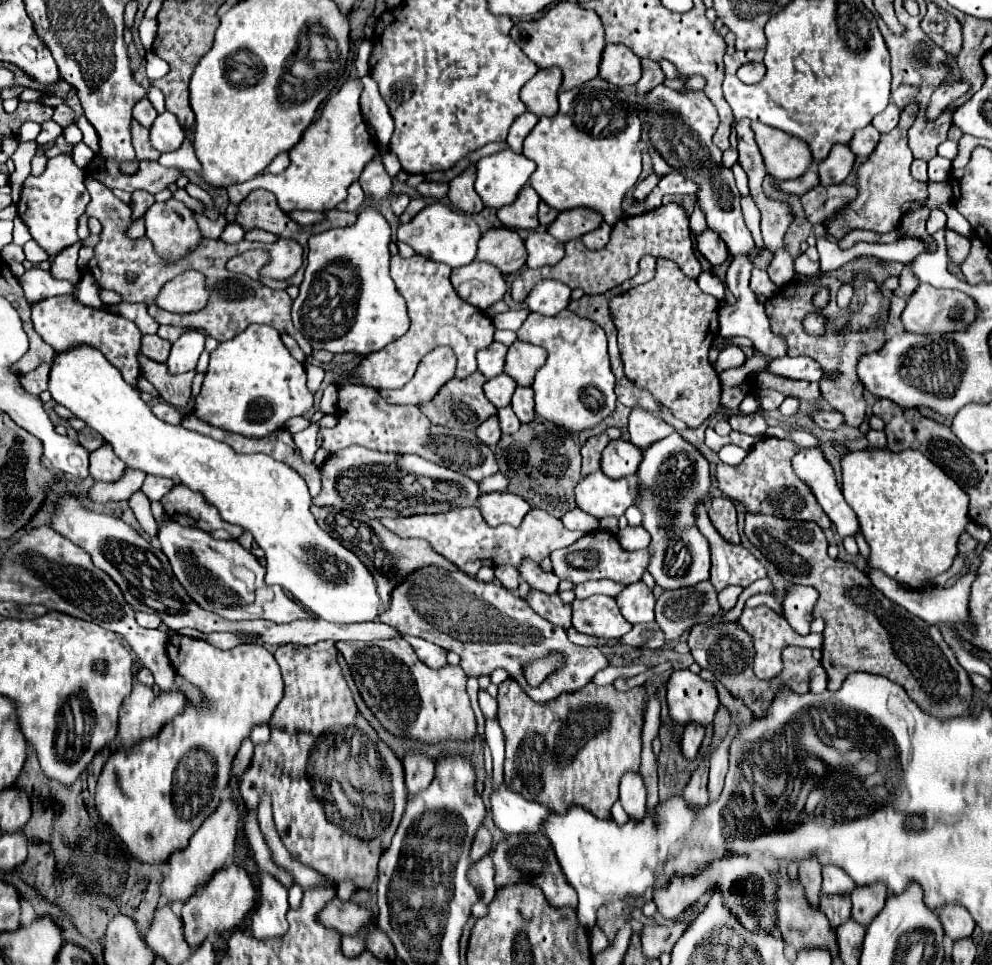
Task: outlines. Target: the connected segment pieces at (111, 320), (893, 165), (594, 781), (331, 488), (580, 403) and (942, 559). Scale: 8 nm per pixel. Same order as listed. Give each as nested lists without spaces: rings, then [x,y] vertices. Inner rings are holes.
[[[55,295],[55,297],[47,297],[43,301],[37,301],[31,305],[31,311],[33,311],[35,331],[57,353],[61,353],[69,347],[81,345],[81,343],[97,347],[121,371],[125,381],[129,381],[131,385],[137,383],[137,375],[139,375],[137,353],[139,353],[139,345],[141,345],[141,331],[137,329],[135,323],[131,323],[119,315],[113,315],[105,309],[93,309],[87,305],[81,305],[81,303],[73,301],[69,295]]]
[[[909,101],[901,111],[899,125],[891,133],[881,135],[881,141],[879,141],[879,147],[875,147],[875,153],[871,153],[871,157],[859,167],[857,171],[859,197],[843,211],[843,217],[839,213],[839,217],[833,217],[831,221],[825,223],[825,227],[831,231],[833,237],[843,237],[845,233],[853,229],[869,229],[877,233],[893,231],[899,225],[901,207],[905,203],[927,199],[927,183],[913,179],[909,173],[913,155],[907,145],[907,131],[913,125],[917,113],[919,113],[919,103]]]
[[[511,677],[499,685],[499,723],[505,735],[505,785],[529,797],[529,801],[539,801],[549,805],[553,811],[561,813],[565,807],[579,805],[591,811],[599,819],[611,817],[611,807],[619,797],[619,781],[627,771],[637,771],[641,765],[641,731],[643,731],[643,711],[645,711],[645,687],[633,687],[625,693],[619,693],[613,685],[595,687],[587,685],[573,693],[561,693],[559,697],[537,703],[533,701],[523,687]],[[565,787],[569,791],[575,789],[575,795],[569,795],[569,803],[565,801]]]
[[[351,445],[331,455],[329,463],[321,467],[321,473],[323,489],[313,503],[361,511],[375,519],[407,517],[415,513],[443,513],[447,509],[475,505],[479,497],[477,483],[457,471],[425,461],[417,455],[379,453],[359,445]]]
[[[569,309],[555,317],[529,313],[516,335],[522,341],[541,345],[549,353],[533,383],[535,413],[539,417],[567,431],[581,433],[599,425],[615,411],[615,377],[609,365],[607,335],[595,321],[579,317]]]
[[[863,449],[851,451],[841,461],[843,479],[841,489],[849,507],[857,513],[861,533],[871,549],[867,565],[871,569],[883,571],[887,577],[909,589],[925,589],[931,581],[945,573],[959,549],[959,535],[965,531],[969,519],[969,495],[959,489],[959,485],[943,473],[933,461],[929,461],[923,453],[907,449],[901,453],[893,453],[889,449]]]

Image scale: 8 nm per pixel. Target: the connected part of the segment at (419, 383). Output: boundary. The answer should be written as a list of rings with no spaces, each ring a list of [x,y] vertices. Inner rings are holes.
[[[447,347],[433,349],[423,357],[415,377],[401,389],[381,389],[379,395],[391,405],[423,405],[453,379],[455,353]]]

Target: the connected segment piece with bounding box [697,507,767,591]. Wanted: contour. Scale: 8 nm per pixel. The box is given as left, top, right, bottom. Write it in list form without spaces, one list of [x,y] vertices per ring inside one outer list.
[[[705,507],[699,509],[697,525],[711,545],[711,583],[717,587],[717,591],[725,589],[727,585],[747,587],[753,581],[767,577],[765,567],[743,545],[731,545],[719,537]]]

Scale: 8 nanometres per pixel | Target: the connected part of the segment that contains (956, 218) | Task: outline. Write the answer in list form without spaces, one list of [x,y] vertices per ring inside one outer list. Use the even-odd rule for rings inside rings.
[[[946,203],[939,207],[947,215],[946,226],[948,229],[969,237],[972,230],[969,222],[955,209],[952,203]]]

